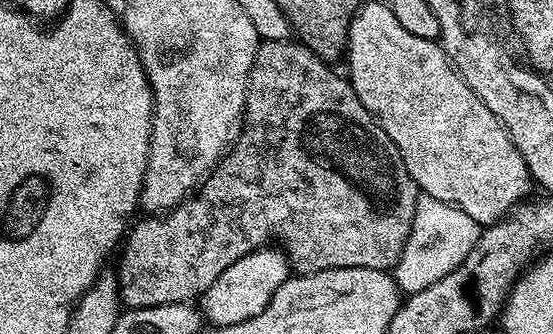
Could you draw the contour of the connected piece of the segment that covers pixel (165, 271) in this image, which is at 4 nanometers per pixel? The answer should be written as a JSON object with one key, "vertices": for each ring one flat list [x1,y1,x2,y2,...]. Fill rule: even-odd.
{"vertices":[[264,39,259,42,246,86,246,110,240,120,240,130,232,146,225,152,224,158,202,180,196,193,183,199,171,211,154,213,149,217,142,217,146,218,142,220,139,218,129,228,121,244,122,260,119,261,118,267,116,266,116,274,118,294,127,308,155,307,197,300,208,289,208,285,212,285,212,281,216,281,216,277,220,277,220,273,228,269,228,265,240,261,240,257,252,253,257,248,267,246,271,241,277,241,280,244,281,250,285,251,290,261,291,268,300,275,310,275,313,271,326,271,330,267,363,267,381,271,390,271,396,267,412,229,413,215,416,213,420,192,400,157,400,149,392,145,392,137,388,137,388,133,384,133,378,120,373,119,368,109,364,109,360,97,356,97,352,89,349,78,345,74,337,75,334,70,331,64,316,57,316,53,309,51,301,41]]}

